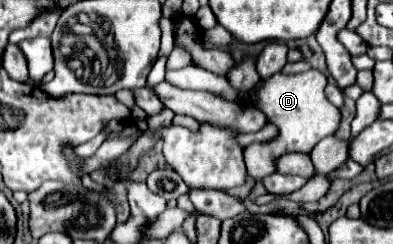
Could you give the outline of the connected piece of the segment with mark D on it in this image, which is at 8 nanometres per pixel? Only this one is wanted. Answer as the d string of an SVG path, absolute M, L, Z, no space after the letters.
M308 70L302 74L274 74L272 78L260 80L254 90L250 90L250 100L256 108L260 108L272 124L278 126L280 134L276 140L266 144L250 144L244 148L244 162L248 174L254 180L262 180L276 172L276 160L288 152L310 154L312 148L326 136L332 136L340 126L340 110L330 104L324 96L326 76L320 70Z

